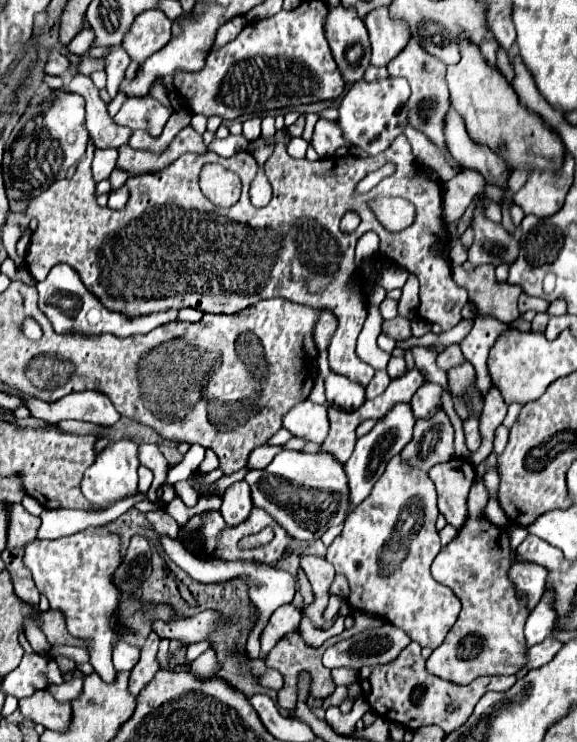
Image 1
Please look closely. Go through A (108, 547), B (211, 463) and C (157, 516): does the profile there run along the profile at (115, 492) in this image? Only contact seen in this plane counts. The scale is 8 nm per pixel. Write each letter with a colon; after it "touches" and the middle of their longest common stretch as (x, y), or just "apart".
A: apart
B: apart
C: apart

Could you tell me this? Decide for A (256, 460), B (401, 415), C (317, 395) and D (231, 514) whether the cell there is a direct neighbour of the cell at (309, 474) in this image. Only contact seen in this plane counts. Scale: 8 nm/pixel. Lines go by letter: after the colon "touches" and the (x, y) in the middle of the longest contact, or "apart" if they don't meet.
A: touches (269, 462)
B: touches (347, 487)
C: apart
D: touches (250, 492)

